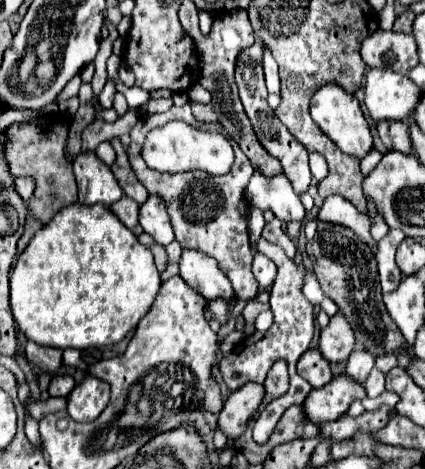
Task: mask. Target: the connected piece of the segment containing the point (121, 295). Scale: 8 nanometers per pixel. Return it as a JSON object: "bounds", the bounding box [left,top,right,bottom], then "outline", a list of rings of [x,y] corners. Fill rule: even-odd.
{"bounds":[10,204,162,348],"outline":[[[72,204],[68,208],[62,208],[46,226],[42,226],[34,238],[30,240],[28,248],[18,256],[12,272],[10,272],[10,296],[12,296],[12,314],[14,320],[18,324],[18,328],[22,330],[22,334],[38,344],[46,344],[46,346],[54,346],[54,348],[90,348],[90,346],[106,346],[106,344],[116,344],[120,342],[128,332],[132,332],[136,328],[136,324],[148,314],[148,308],[152,308],[154,300],[156,300],[156,292],[160,288],[162,280],[160,274],[154,266],[154,256],[152,252],[148,252],[148,248],[144,248],[138,238],[118,220],[118,216],[104,204],[92,204],[92,206],[82,206],[82,204]]]}

